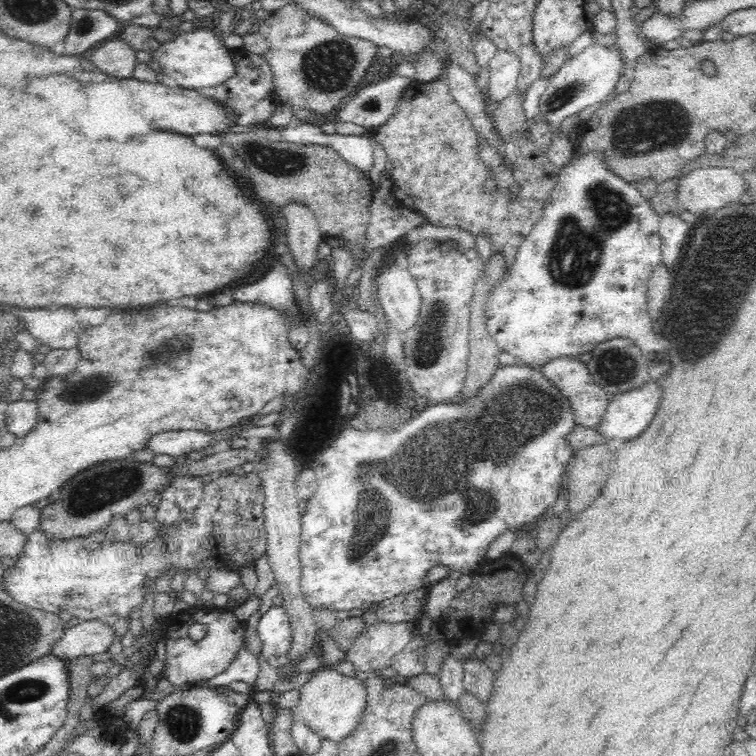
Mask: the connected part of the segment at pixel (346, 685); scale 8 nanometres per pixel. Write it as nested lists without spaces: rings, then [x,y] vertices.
[[[334,667],[320,668],[313,671],[308,681],[299,688],[299,701],[292,708],[294,720],[306,724],[322,739],[338,743],[358,726],[366,706],[366,693],[362,680],[342,675]]]

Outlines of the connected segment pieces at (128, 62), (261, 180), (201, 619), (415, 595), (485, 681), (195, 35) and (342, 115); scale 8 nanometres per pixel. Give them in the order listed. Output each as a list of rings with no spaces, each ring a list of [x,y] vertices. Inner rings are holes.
[[[120,38],[105,41],[98,46],[90,60],[99,71],[113,78],[132,78],[136,69],[136,51]]]
[[[226,131],[217,136],[222,145],[230,145],[235,156],[245,162],[248,184],[257,201],[276,204],[278,208],[292,201],[304,203],[312,212],[316,212],[320,232],[326,238],[343,240],[343,248],[353,250],[353,264],[354,267],[358,266],[358,260],[364,256],[369,224],[368,206],[375,190],[368,173],[348,164],[328,146],[272,142],[267,137],[260,138],[254,131]],[[338,216],[344,216],[346,220],[340,220]]]
[[[205,604],[202,607],[188,607],[185,611],[170,617],[165,631],[166,660],[158,679],[165,678],[172,685],[203,682],[222,674],[228,665],[236,658],[239,648],[245,643],[247,622],[236,620],[231,608],[216,608]],[[194,624],[206,626],[207,637],[202,640],[192,640],[188,630]]]
[[[418,588],[402,596],[394,596],[378,603],[374,609],[379,622],[416,624],[423,613],[428,588]]]
[[[469,658],[463,661],[463,685],[481,701],[488,701],[493,691],[495,671],[488,668],[480,659]]]
[[[211,29],[183,32],[174,40],[160,43],[160,48],[151,53],[151,64],[158,70],[159,76],[173,78],[180,88],[214,87],[236,74],[232,52],[220,40],[220,35]]]
[[[396,76],[371,86],[360,87],[335,111],[333,117],[342,122],[358,124],[368,130],[380,126],[396,113],[398,101],[413,82],[402,76]]]

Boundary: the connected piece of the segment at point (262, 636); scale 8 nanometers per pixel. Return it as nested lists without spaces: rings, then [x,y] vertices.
[[[271,606],[260,616],[257,625],[257,636],[262,642],[262,653],[269,656],[284,657],[290,650],[293,635],[291,622],[282,606]]]

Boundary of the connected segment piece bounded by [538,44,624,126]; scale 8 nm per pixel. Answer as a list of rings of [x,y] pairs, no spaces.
[[[592,44],[588,48],[578,52],[576,56],[566,59],[563,66],[551,78],[550,86],[541,94],[538,106],[541,114],[545,116],[552,126],[560,126],[568,116],[574,116],[586,106],[603,103],[610,99],[610,92],[614,91],[615,85],[622,76],[621,52],[616,44],[604,47]]]

